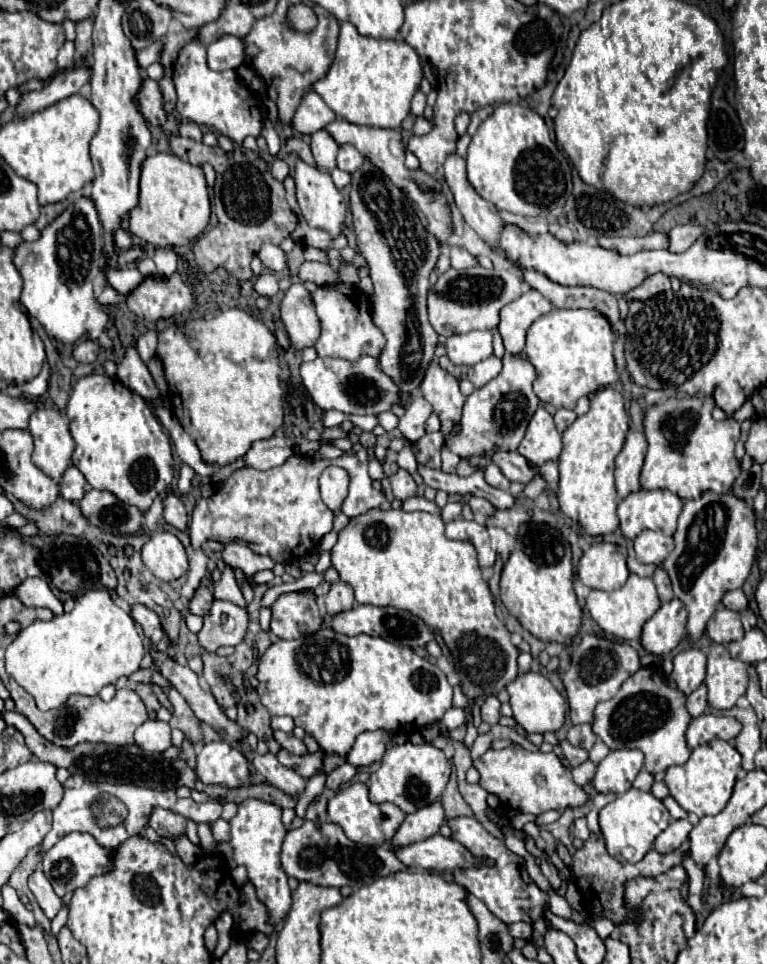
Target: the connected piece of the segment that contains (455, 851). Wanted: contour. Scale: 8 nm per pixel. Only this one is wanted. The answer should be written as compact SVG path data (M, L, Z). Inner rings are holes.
M440 834L408 846L400 846L394 852L402 864L416 870L454 870L478 864L478 860L460 842Z

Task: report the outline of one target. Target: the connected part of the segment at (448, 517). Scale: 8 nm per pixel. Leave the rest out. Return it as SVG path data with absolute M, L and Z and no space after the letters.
M448 502L446 506L444 506L444 510L442 510L442 520L444 522L452 522L452 520L456 520L456 518L460 518L460 512L462 512L462 504L460 502Z

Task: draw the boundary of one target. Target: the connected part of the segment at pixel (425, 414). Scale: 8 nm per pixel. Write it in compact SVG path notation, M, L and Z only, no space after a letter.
M416 396L405 408L405 414L400 418L400 424L398 424L398 430L410 442L422 438L424 436L424 424L426 424L432 411L432 406L422 396Z

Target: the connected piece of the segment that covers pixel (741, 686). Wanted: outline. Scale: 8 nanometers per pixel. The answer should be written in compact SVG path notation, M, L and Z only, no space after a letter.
M712 644L704 684L708 686L708 704L714 710L728 710L746 694L748 666L742 660L732 658L720 644Z

